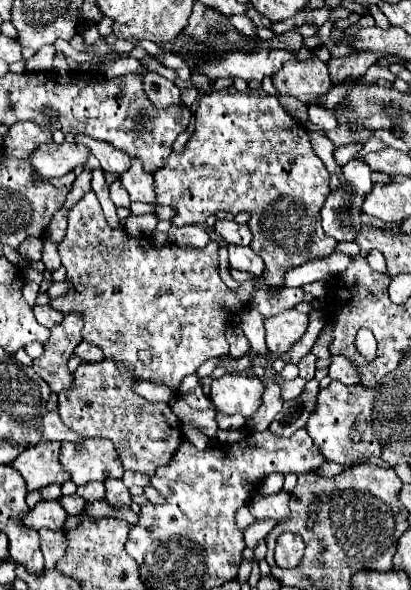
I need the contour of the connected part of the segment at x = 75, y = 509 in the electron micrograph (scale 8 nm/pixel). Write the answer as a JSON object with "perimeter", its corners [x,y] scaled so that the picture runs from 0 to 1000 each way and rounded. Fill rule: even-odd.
{"perimeter":[[[185,837],[180,841],[151,841],[146,851],[165,864],[165,871],[175,871],[175,875],[200,871],[204,868],[204,858],[209,858],[209,851],[195,841],[185,841]]]}

